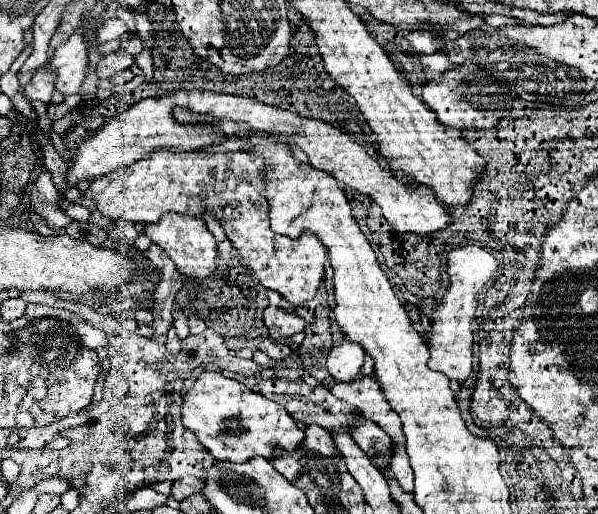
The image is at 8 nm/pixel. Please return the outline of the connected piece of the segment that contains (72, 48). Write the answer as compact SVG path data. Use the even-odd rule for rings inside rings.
M77 32L61 44L49 58L49 66L59 74L55 88L61 94L79 94L81 84L89 70L89 48L85 38Z

